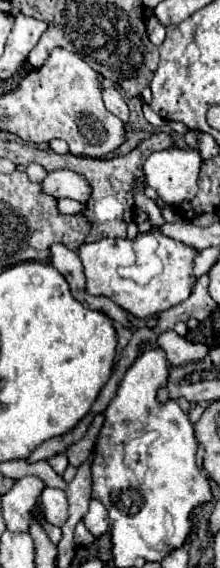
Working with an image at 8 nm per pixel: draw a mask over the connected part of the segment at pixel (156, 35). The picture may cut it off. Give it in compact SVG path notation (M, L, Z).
M150 16L150 18L146 20L146 32L148 32L148 38L150 38L150 42L152 42L152 44L160 46L160 44L164 42L166 28L164 28L164 26L154 18L154 16Z

